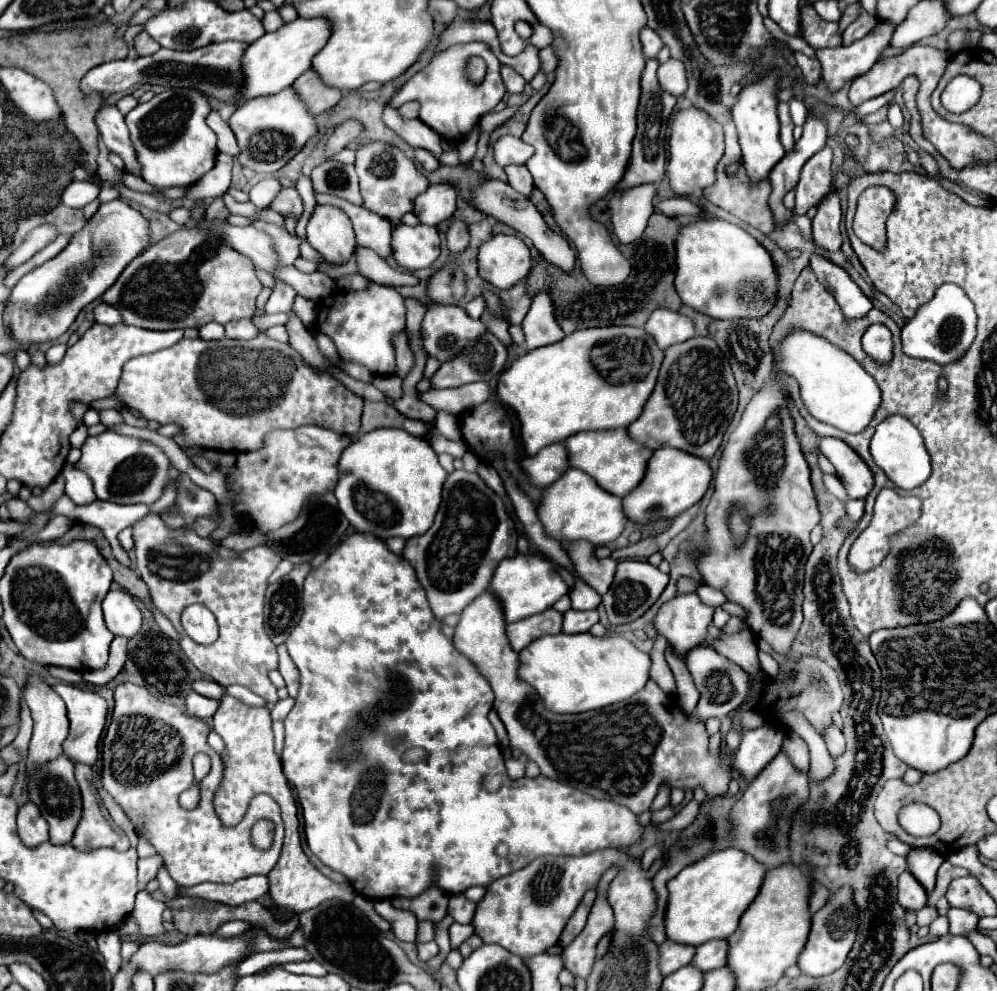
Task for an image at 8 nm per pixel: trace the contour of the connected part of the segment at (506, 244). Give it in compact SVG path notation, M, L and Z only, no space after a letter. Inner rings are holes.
M493 235L479 247L479 275L497 289L509 289L521 281L533 261L529 247L515 235Z

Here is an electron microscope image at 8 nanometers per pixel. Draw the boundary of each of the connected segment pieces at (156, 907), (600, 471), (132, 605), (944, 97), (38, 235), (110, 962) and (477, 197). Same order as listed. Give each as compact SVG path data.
M147 891L137 893L133 919L135 919L137 927L139 927L139 935L155 939L155 937L167 933L167 929L163 927L163 921L161 921L163 909L165 909L165 905L161 901L153 899Z
M613 429L613 431L585 431L579 435L571 435L565 441L569 467L581 469L593 477L593 481L611 495L625 497L631 489L637 487L637 483L645 475L645 465L651 457L651 449L635 443L629 439L627 429Z
M111 589L107 593L107 597L103 599L103 615L113 635L131 639L141 629L141 609L137 607L135 599L123 589Z
M959 75L952 79L941 93L941 105L949 113L962 113L978 102L981 92L979 82L967 75Z
M41 225L41 227L33 229L33 231L29 233L29 237L25 239L25 243L9 255L9 259L5 261L5 265L11 267L11 269L15 269L17 265L21 265L21 263L25 263L27 259L31 259L31 255L35 255L37 251L41 251L41 249L43 249L49 241L53 241L57 235L59 235L57 229L51 227L51 225Z
M105 931L97 935L97 943L99 943L99 951L105 957L105 965L109 969L111 975L115 975L121 967L121 937L115 931Z
M483 181L479 187L473 189L471 205L475 205L485 215L493 215L501 223L505 223L505 225L513 227L515 231L523 233L527 239L531 239L531 243L539 249L539 253L545 259L549 259L549 263L553 263L555 267L561 267L561 271L575 271L577 257L575 257L575 251L569 247L567 239L561 233L551 231L551 227L545 223L543 215L537 211L537 207L531 203L531 199L521 195L519 191L515 191L509 183L503 183L503 181Z

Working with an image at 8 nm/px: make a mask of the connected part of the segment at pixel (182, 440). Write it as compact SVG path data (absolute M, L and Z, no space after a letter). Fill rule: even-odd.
M259 333L257 339L237 341L205 341L205 339L181 339L169 349L161 349L151 355L133 357L125 363L119 385L113 393L123 405L137 409L149 421L177 423L183 427L183 435L173 437L181 447L199 445L207 449L219 449L223 453L255 451L265 443L265 435L275 429L297 429L301 425L317 425L337 433L357 433L363 409L363 399L347 389L341 381L329 373L315 371L287 345L269 339Z

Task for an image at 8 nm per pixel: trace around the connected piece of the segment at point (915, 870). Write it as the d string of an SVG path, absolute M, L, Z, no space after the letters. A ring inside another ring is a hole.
M919 847L919 849L913 849L905 859L907 859L907 863L909 863L911 875L917 877L917 881L925 887L927 893L931 893L933 887L935 887L937 869L941 867L943 857L937 855L937 853L935 853L933 849L929 849L929 847Z

